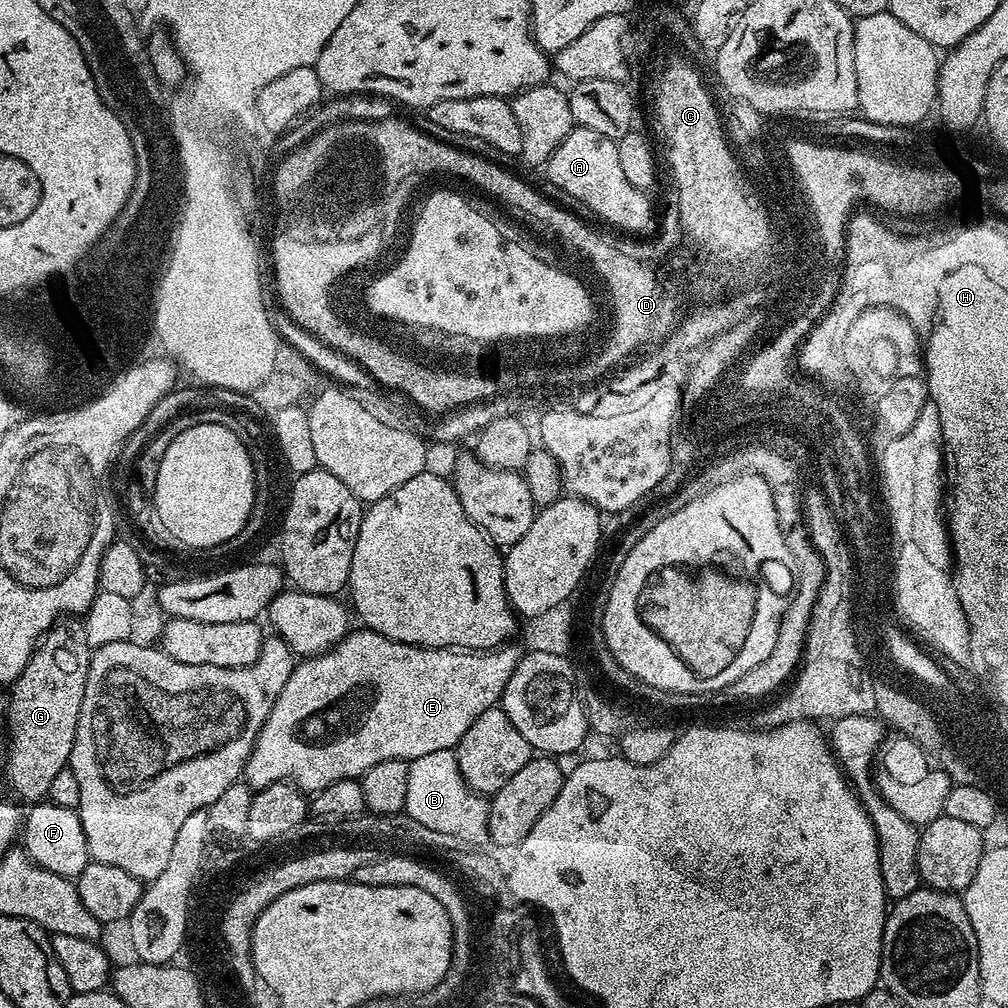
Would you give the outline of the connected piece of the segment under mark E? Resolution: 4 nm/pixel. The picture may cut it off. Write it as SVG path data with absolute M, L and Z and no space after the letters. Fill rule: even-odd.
M353 630L344 639L338 641L333 648L323 652L321 656L309 656L301 659L293 668L282 694L274 702L266 722L252 748L250 758L242 773L243 783L253 790L259 790L271 784L295 784L305 794L315 794L339 780L355 780L366 774L370 766L378 766L378 762L387 760L413 761L422 758L422 754L434 754L434 750L455 749L456 743L474 726L474 718L486 710L497 707L500 695L506 690L506 682L510 682L510 674L518 666L522 652L515 648L515 643L509 642L495 650L453 650L451 648L420 648L417 644L403 644L397 640L386 638L377 632Z

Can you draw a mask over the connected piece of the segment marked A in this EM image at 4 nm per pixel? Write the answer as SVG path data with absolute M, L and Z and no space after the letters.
M573 127L570 134L550 154L546 165L548 180L560 192L565 192L572 200L577 200L584 208L589 208L600 220L621 228L624 234L648 232L658 224L657 213L652 213L652 204L648 192L642 192L630 186L626 174L622 171L622 161L618 158L617 141L606 138L594 130Z

